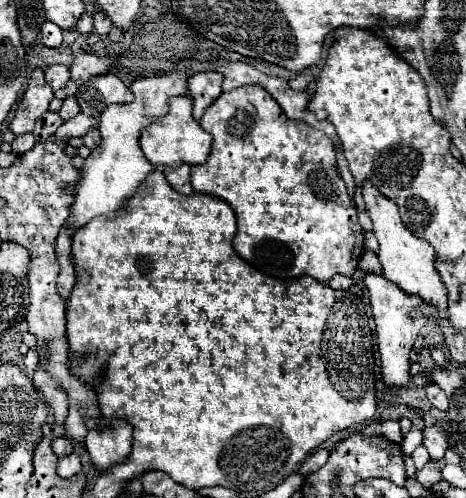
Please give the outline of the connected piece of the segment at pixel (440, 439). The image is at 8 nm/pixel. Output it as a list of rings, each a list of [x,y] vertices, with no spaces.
[[[430,426],[430,428],[422,428],[424,432],[424,446],[428,448],[430,458],[444,458],[446,450],[448,450],[448,442],[446,436],[442,432],[440,426]]]

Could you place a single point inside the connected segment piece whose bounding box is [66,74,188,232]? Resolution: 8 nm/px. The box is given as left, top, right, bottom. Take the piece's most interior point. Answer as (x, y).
(111, 175)

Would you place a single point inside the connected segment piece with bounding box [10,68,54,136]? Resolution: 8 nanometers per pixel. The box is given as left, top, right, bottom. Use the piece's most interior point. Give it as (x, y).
(38, 94)

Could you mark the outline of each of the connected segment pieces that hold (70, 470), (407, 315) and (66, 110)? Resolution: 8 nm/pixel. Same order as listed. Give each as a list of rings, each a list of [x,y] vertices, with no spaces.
[[[72,452],[72,454],[58,460],[58,474],[62,478],[70,478],[70,476],[78,474],[80,470],[82,470],[82,464],[80,464],[80,456],[76,452]]]
[[[368,272],[364,276],[364,284],[370,292],[372,316],[376,322],[378,334],[378,350],[382,356],[382,378],[386,386],[404,386],[410,378],[410,350],[416,342],[416,332],[426,324],[438,324],[438,308],[430,302],[424,302],[418,294],[406,294],[398,284],[390,282],[384,274]]]
[[[68,96],[68,98],[62,102],[62,108],[60,108],[58,114],[62,116],[62,120],[68,120],[68,118],[74,118],[78,112],[80,112],[80,110],[78,110],[76,98],[74,98],[74,96]]]

